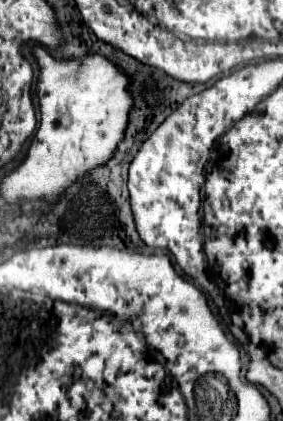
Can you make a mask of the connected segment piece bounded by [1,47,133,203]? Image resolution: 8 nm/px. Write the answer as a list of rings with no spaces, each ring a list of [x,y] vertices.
[[[35,47],[35,57],[41,67],[39,107],[43,121],[23,163],[1,183],[1,195],[7,203],[17,201],[19,197],[55,201],[77,177],[103,165],[121,143],[133,105],[131,95],[127,93],[129,79],[101,55],[57,61],[43,47]]]

